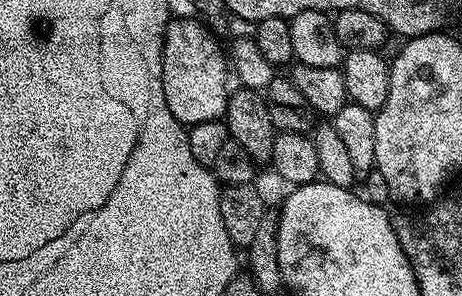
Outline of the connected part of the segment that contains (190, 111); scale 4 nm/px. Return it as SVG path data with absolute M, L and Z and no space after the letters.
M173 19L170 24L164 28L164 56L162 71L158 76L164 101L166 106L170 106L170 114L174 114L174 118L178 118L178 122L185 126L221 119L228 108L230 95L230 64L225 49L220 49L216 41L219 39L199 19Z

